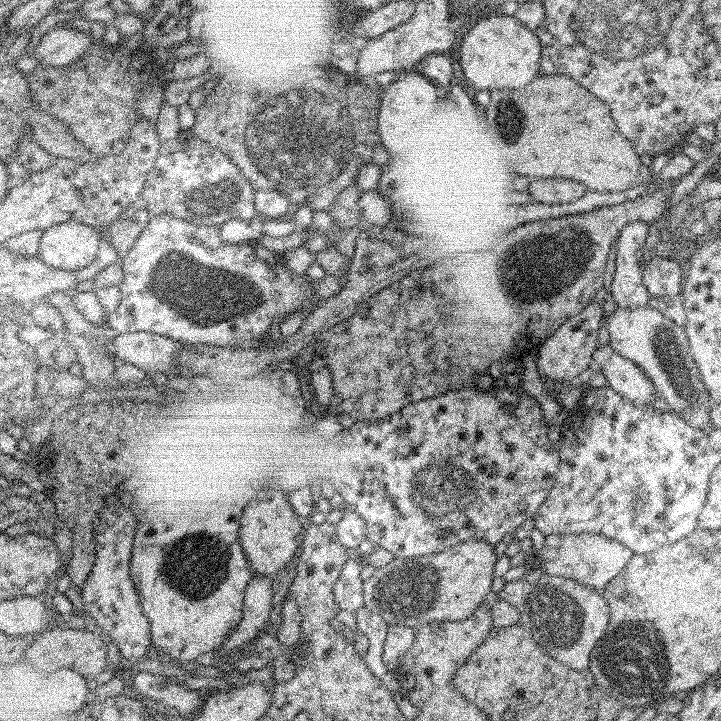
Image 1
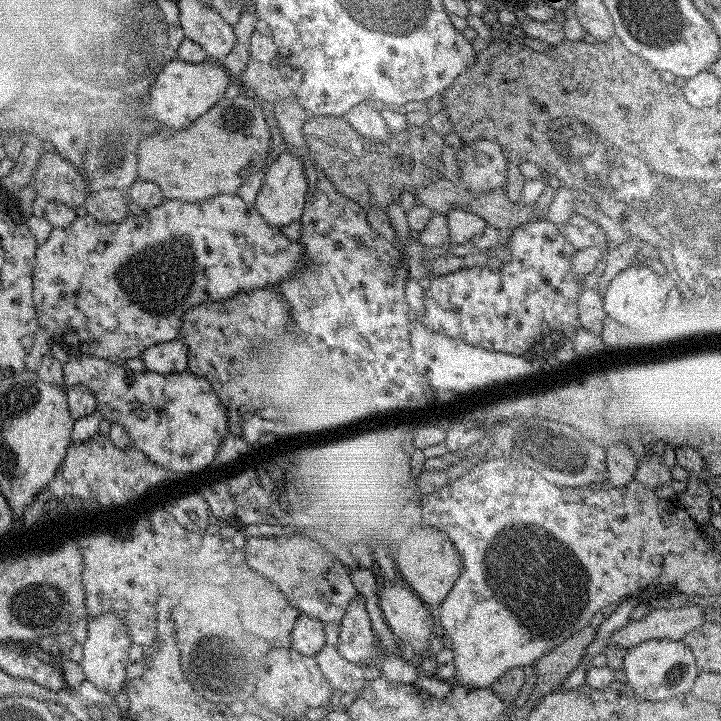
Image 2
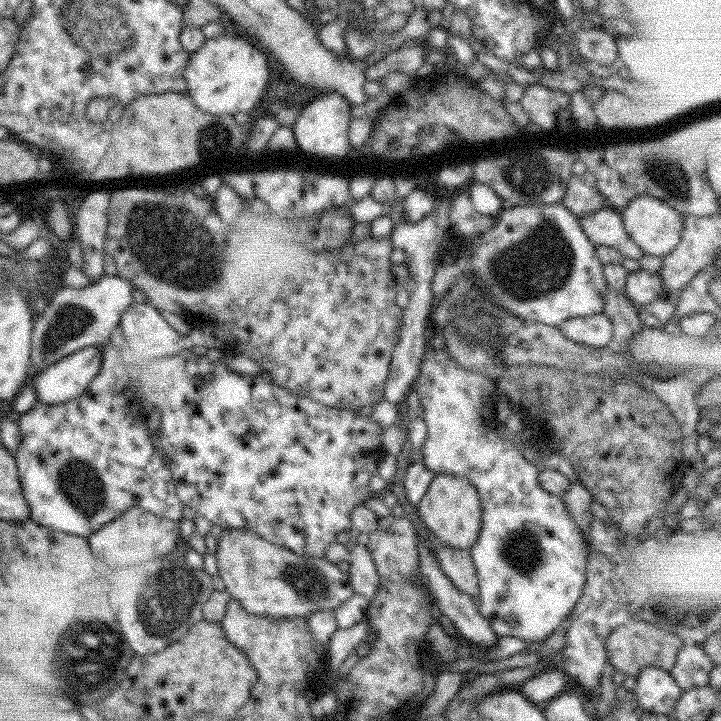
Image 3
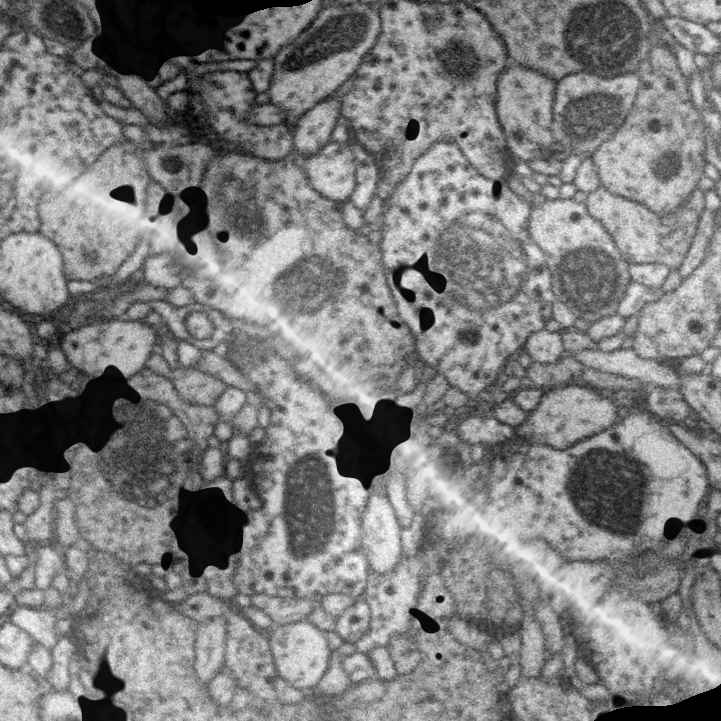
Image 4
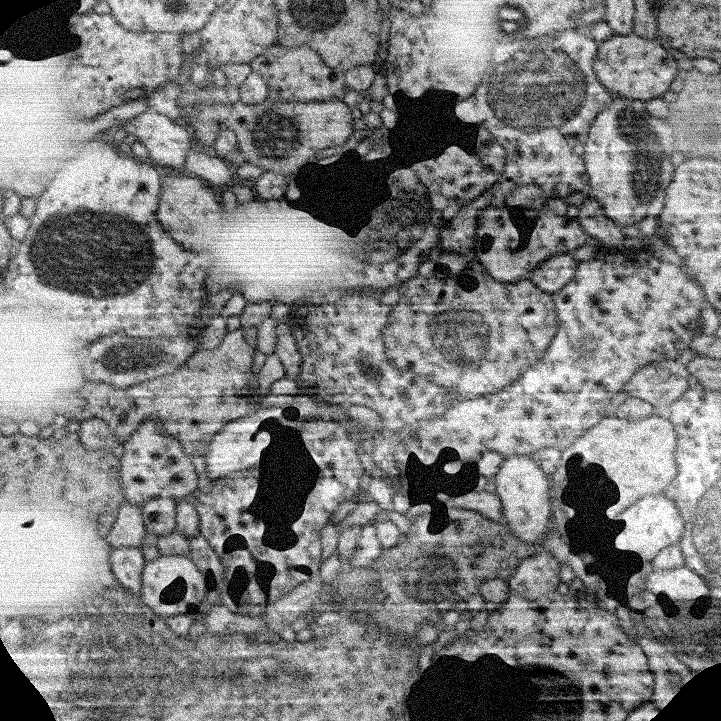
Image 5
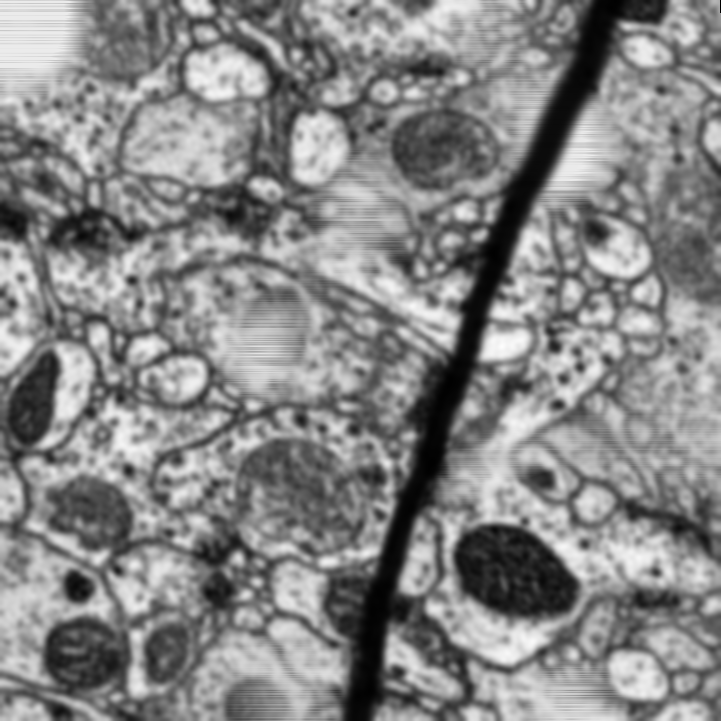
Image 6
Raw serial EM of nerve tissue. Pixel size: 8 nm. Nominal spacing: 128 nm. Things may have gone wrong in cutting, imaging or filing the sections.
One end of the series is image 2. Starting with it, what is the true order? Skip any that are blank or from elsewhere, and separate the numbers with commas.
2, 5, 6, 4, 1, 3

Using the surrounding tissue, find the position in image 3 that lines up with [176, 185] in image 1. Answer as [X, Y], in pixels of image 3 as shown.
[540, 156]

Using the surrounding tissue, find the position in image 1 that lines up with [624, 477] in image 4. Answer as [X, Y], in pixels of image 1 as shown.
[202, 588]

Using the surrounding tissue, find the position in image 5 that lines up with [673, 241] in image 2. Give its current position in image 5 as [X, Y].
[170, 641]

